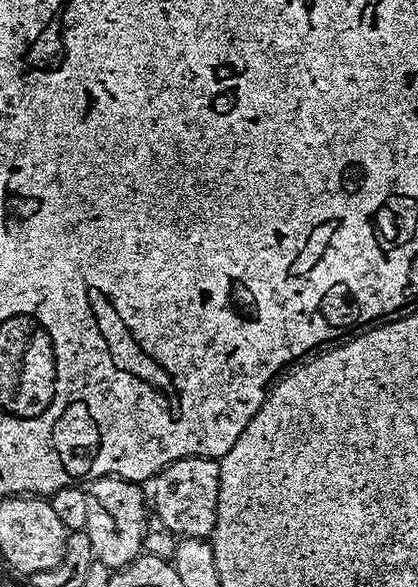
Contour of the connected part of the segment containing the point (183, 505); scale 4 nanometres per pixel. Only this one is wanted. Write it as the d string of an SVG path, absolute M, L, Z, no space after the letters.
M210 456L182 458L162 469L151 481L150 487L156 491L153 496L152 493L150 496L155 516L162 518L164 525L174 535L178 538L189 536L199 540L211 537L216 529L216 511L218 510L219 459Z

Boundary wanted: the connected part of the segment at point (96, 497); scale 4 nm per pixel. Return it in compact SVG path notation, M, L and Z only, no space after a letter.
M100 476L97 480L87 481L84 531L90 538L93 557L102 561L107 568L119 570L141 555L144 546L144 525L150 515L150 508L146 503L146 492L144 496L144 492L140 488L143 487L137 481L124 480L121 476Z

